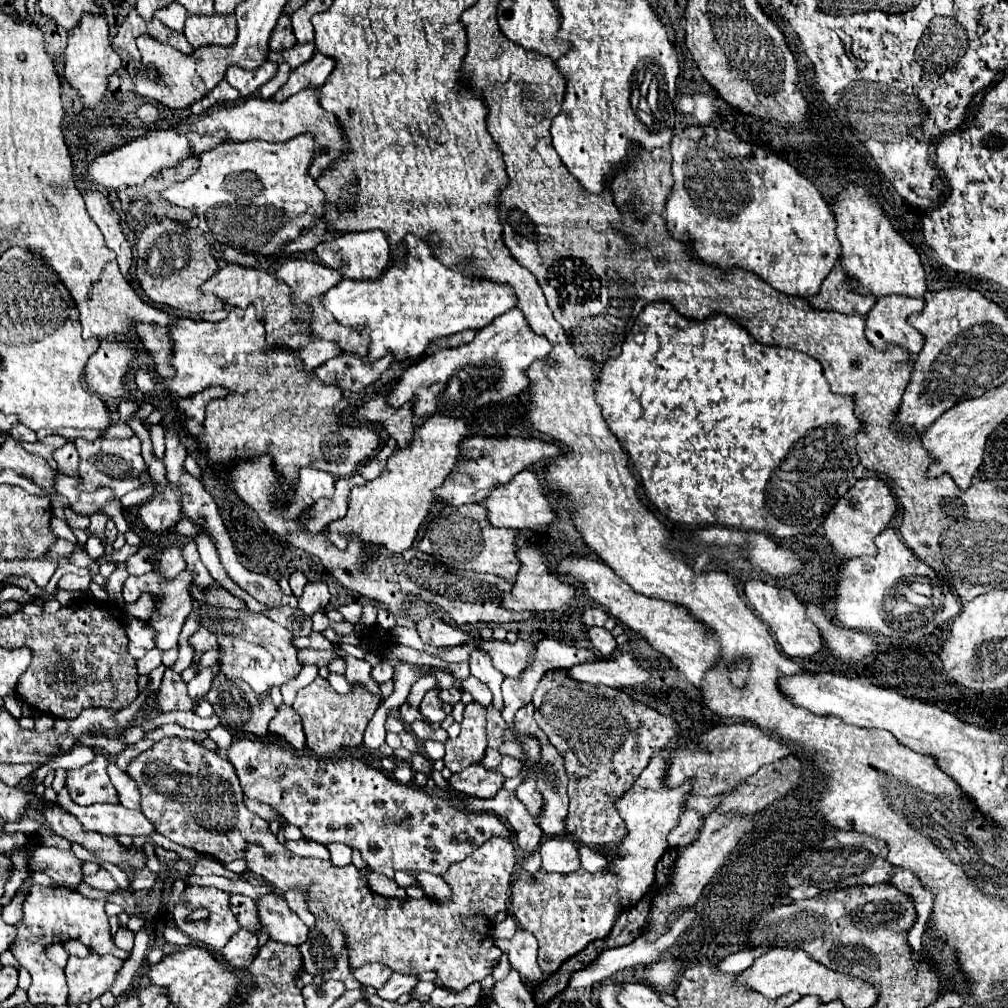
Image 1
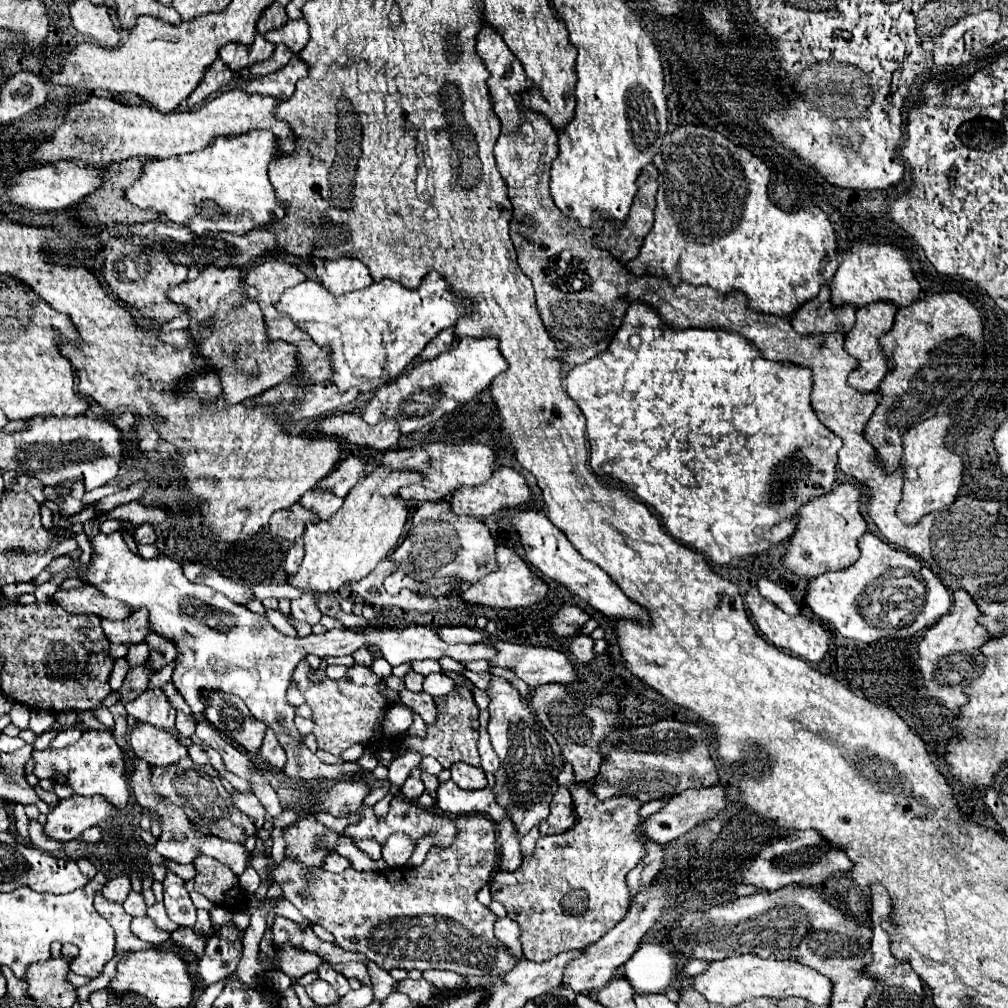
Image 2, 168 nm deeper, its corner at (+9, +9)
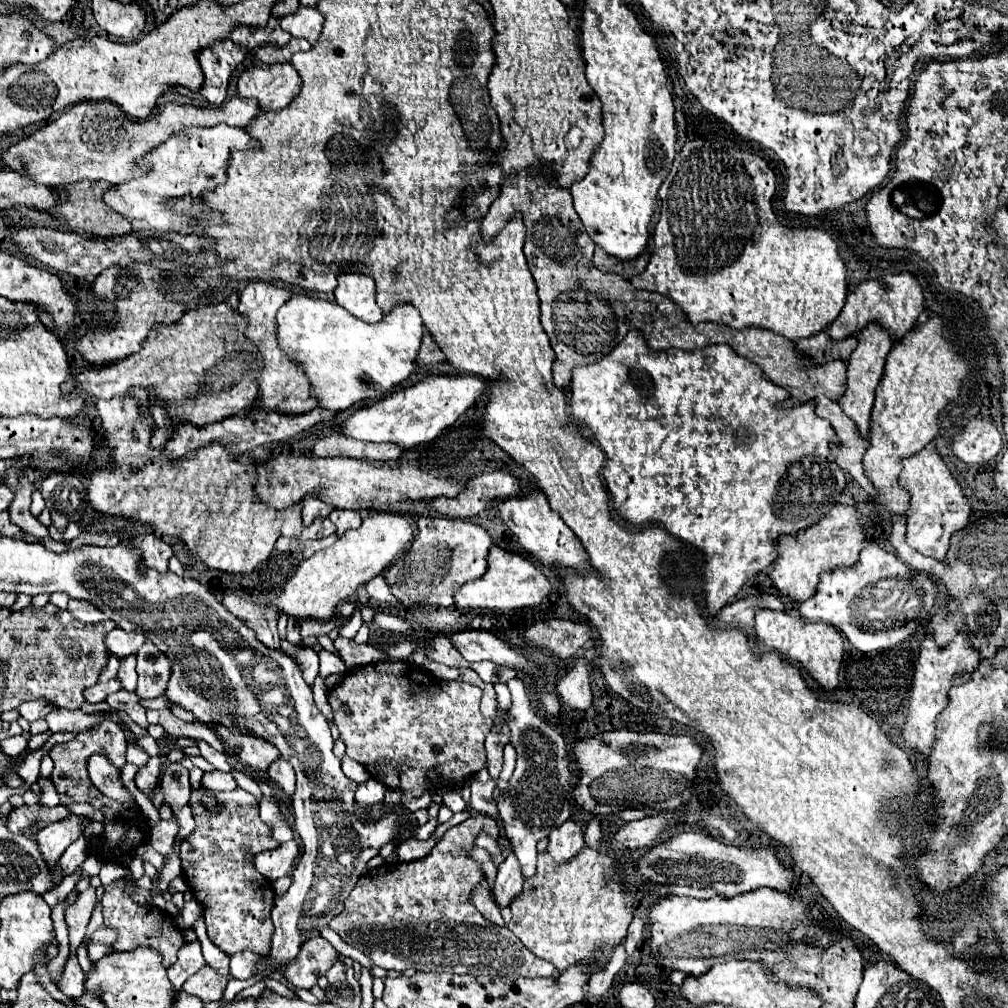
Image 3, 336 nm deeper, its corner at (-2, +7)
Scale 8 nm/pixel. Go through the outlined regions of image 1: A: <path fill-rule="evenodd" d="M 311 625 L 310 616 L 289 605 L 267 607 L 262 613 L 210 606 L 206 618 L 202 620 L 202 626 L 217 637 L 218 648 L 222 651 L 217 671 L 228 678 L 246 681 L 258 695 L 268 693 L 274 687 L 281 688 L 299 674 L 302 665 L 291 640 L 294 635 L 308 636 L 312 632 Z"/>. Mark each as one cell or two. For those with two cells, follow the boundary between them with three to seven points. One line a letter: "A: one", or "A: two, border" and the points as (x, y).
A: two, border (261, 613), (280, 623), (292, 635)

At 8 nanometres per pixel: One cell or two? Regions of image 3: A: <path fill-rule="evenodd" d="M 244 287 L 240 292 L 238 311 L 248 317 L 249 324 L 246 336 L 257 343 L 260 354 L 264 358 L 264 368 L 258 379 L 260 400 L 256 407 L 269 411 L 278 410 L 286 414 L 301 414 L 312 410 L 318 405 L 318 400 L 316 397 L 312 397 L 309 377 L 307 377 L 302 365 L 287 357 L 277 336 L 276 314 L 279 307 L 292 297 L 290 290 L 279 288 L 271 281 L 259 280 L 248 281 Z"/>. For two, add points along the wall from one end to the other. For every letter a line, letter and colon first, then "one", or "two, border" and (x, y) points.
A: one

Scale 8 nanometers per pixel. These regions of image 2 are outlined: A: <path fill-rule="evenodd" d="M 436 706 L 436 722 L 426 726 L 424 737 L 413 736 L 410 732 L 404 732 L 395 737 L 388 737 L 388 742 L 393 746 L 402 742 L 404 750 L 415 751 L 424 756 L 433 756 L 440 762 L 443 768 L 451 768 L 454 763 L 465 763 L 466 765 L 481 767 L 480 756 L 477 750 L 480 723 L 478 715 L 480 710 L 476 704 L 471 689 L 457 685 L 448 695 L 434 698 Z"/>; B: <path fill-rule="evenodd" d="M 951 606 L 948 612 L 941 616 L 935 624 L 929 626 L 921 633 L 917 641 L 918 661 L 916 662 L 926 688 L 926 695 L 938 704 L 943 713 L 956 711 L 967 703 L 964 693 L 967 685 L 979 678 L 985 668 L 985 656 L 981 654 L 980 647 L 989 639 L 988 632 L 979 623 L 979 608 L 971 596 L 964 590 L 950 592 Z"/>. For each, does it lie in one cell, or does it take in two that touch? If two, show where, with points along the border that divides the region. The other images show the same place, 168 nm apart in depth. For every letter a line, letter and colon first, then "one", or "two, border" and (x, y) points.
A: one
B: one

